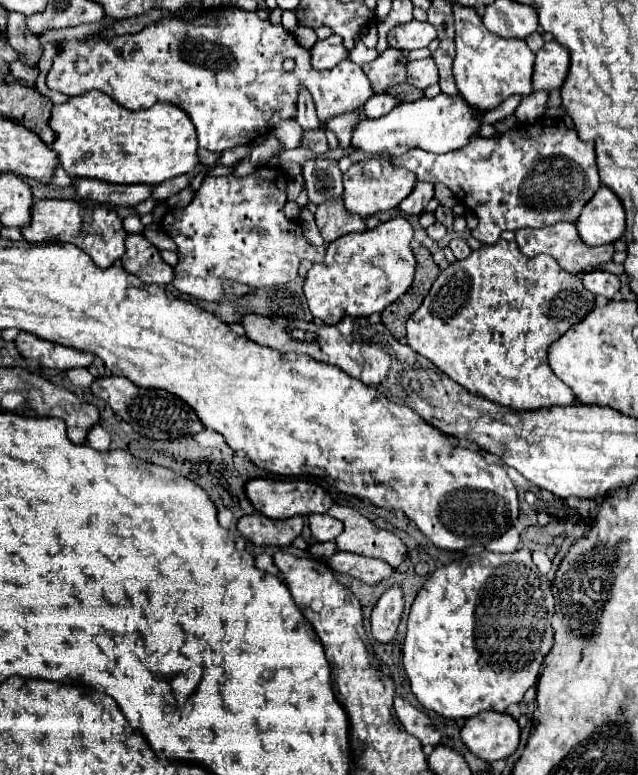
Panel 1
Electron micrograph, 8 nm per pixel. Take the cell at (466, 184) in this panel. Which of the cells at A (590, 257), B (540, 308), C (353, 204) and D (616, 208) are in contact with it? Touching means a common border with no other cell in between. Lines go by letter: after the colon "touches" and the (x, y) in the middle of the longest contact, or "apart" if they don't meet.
A: touches (545, 225)
B: touches (491, 243)
C: touches (402, 167)
D: touches (587, 203)

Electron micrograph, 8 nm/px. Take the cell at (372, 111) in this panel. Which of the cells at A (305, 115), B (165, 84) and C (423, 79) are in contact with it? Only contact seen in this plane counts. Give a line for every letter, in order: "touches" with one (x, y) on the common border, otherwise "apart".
A: apart
B: touches (365, 102)
C: apart

